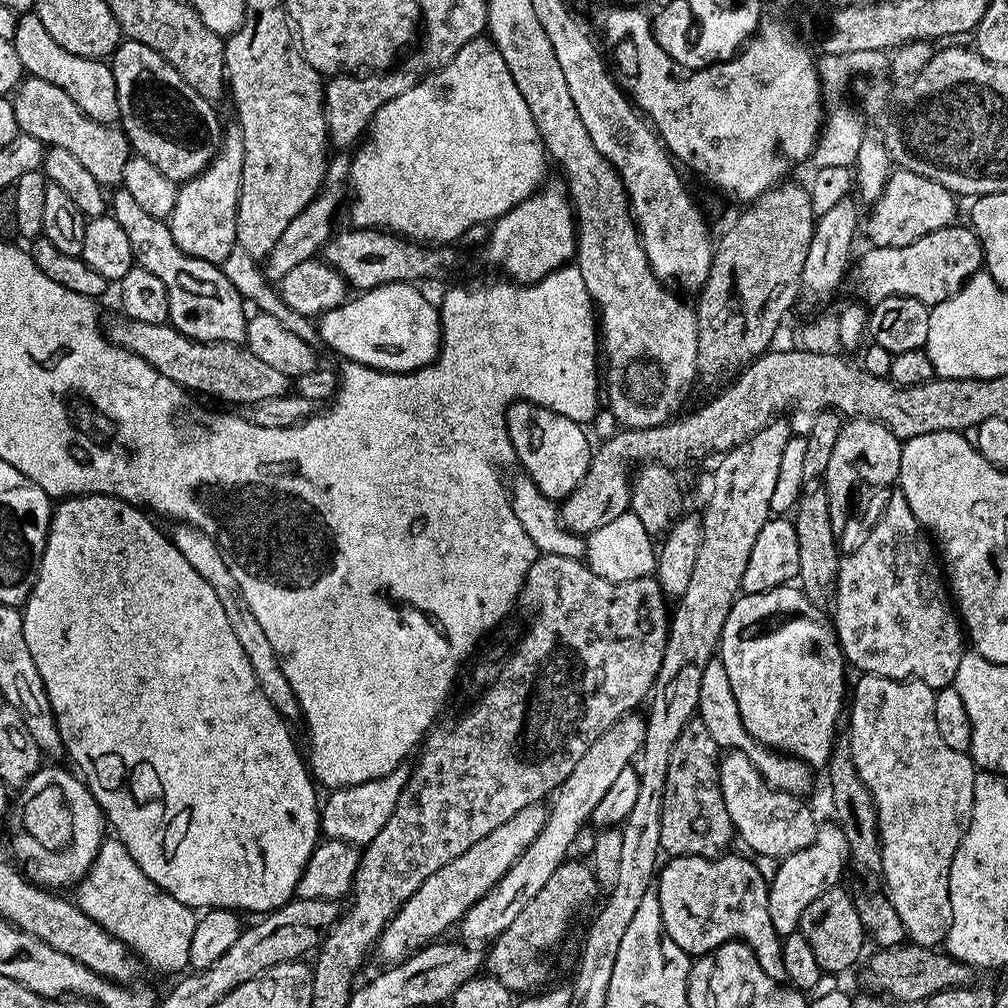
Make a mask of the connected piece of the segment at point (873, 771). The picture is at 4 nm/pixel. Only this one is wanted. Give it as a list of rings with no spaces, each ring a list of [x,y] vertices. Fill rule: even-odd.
[[[867,674],[859,677],[856,689],[850,692],[850,716],[852,721],[848,724],[848,740],[846,746],[852,751],[854,764],[858,770],[858,776],[862,778],[864,785],[870,790],[872,801],[876,807],[876,817],[880,827],[880,845],[882,846],[882,879],[888,883],[886,895],[888,900],[898,910],[898,918],[902,918],[902,926],[907,939],[911,943],[923,948],[936,948],[943,945],[948,939],[950,926],[952,925],[952,911],[950,910],[950,866],[954,862],[954,854],[962,842],[962,838],[968,833],[972,807],[974,806],[974,782],[978,771],[972,763],[972,757],[968,752],[950,750],[946,742],[942,742],[942,734],[938,734],[938,722],[934,722],[934,702],[936,692],[930,686],[926,686],[921,680],[891,680],[881,676],[870,676]]]

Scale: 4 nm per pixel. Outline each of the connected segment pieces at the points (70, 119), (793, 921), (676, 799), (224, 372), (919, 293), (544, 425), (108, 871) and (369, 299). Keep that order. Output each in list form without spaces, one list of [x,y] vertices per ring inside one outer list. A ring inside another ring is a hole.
[[[21,79],[11,101],[21,133],[32,135],[45,146],[70,150],[70,154],[74,154],[74,158],[78,158],[78,162],[82,162],[100,184],[119,185],[123,181],[130,159],[130,145],[119,127],[92,120],[61,88],[45,80]]]
[[[821,823],[816,830],[816,841],[811,846],[803,848],[790,856],[783,857],[779,861],[780,864],[776,868],[776,873],[770,876],[768,885],[768,905],[770,906],[770,922],[774,922],[774,930],[777,936],[783,938],[797,931],[800,926],[800,919],[806,910],[806,906],[810,906],[810,902],[814,902],[814,898],[818,898],[818,894],[822,894],[826,890],[837,887],[841,883],[840,875],[847,869],[850,864],[848,854],[848,842],[846,834],[840,829],[839,823],[832,824]]]
[[[694,718],[684,728],[675,743],[674,754],[670,756],[670,770],[666,774],[664,801],[662,802],[662,838],[660,846],[669,857],[673,856],[710,856],[717,858],[729,851],[728,843],[734,840],[734,829],[730,810],[726,810],[726,802],[722,798],[720,785],[720,762],[722,750],[710,738],[710,730],[699,718]]]
[[[120,318],[110,336],[119,347],[128,349],[134,356],[141,356],[155,372],[170,378],[179,388],[187,388],[192,394],[201,392],[228,404],[253,406],[290,392],[290,378],[282,374],[282,370],[266,366],[266,362],[261,362],[243,343],[209,344],[190,339],[168,322],[147,324],[127,318]]]
[[[958,224],[924,235],[910,246],[871,247],[858,262],[858,282],[870,304],[892,296],[918,298],[928,307],[948,300],[975,275],[983,265],[983,249],[974,236],[962,238]],[[976,256],[978,264],[968,264]]]
[[[517,402],[510,404],[506,413],[506,431],[511,451],[516,451],[523,471],[546,498],[563,502],[588,474],[592,464],[593,445],[588,445],[585,429],[576,421],[566,418],[538,404]]]
[[[105,839],[91,870],[80,881],[78,891],[80,893],[74,896],[74,900],[83,912],[95,917],[100,908],[100,913],[95,917],[98,926],[114,934],[114,938],[122,941],[126,948],[131,948],[137,957],[148,956],[150,967],[175,974],[183,973],[189,967],[188,955],[196,929],[197,913],[146,878],[138,862],[130,858],[121,840]],[[96,892],[100,892],[100,904],[96,901]]]
[[[415,283],[369,288],[355,300],[319,317],[318,336],[345,361],[353,360],[382,372],[416,372],[440,354],[440,314],[437,305],[420,296]]]

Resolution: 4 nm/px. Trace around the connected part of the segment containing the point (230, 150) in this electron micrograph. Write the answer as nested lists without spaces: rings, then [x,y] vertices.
[[[239,127],[225,131],[222,136],[220,151],[205,172],[200,172],[192,180],[185,180],[176,193],[176,205],[168,229],[174,234],[174,242],[186,254],[202,258],[217,266],[237,251],[236,215],[240,201],[240,175],[244,165],[244,139]]]

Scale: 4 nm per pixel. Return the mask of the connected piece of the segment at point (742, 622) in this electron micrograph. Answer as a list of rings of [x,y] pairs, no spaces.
[[[780,586],[784,588],[765,587],[763,590],[752,590],[749,596],[737,595],[732,601],[732,609],[728,611],[728,617],[724,623],[724,629],[720,635],[718,659],[722,666],[726,666],[726,678],[730,678],[730,690],[734,690],[734,702],[738,702],[738,714],[742,714],[742,722],[746,730],[760,744],[766,745],[781,754],[787,754],[808,765],[813,770],[823,769],[832,757],[833,748],[837,747],[836,727],[840,724],[840,715],[846,712],[846,688],[844,692],[844,668],[846,661],[844,651],[840,649],[840,639],[836,636],[835,627],[824,620],[816,620],[820,616],[821,609],[813,604],[803,591],[796,586]]]

